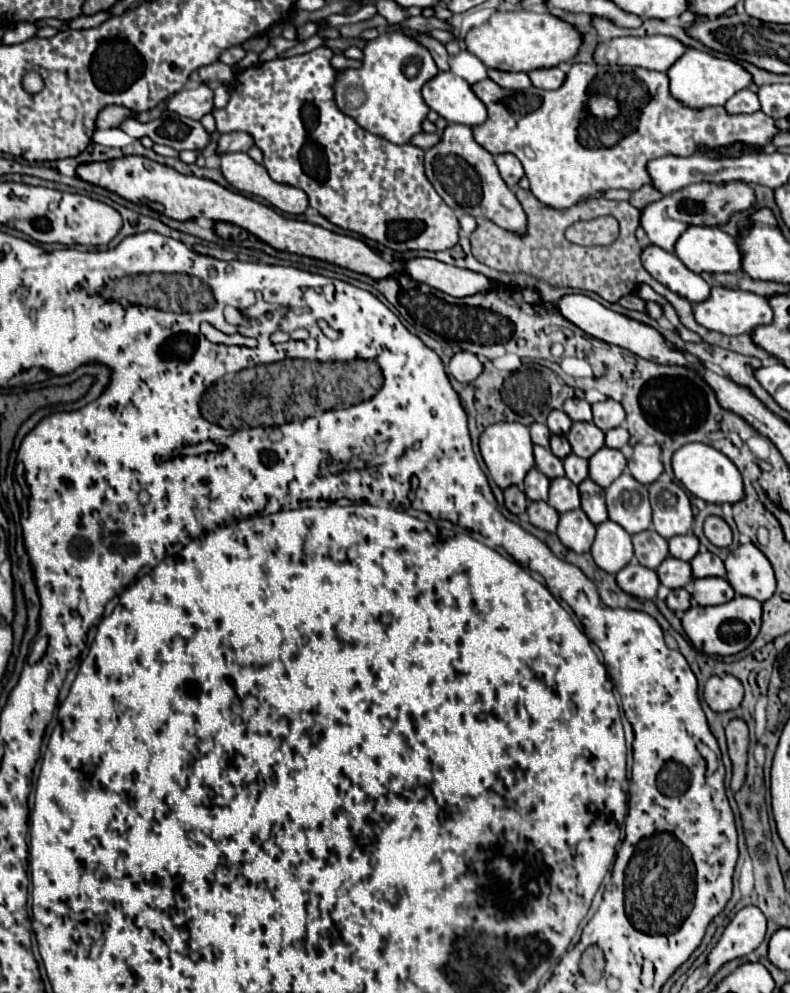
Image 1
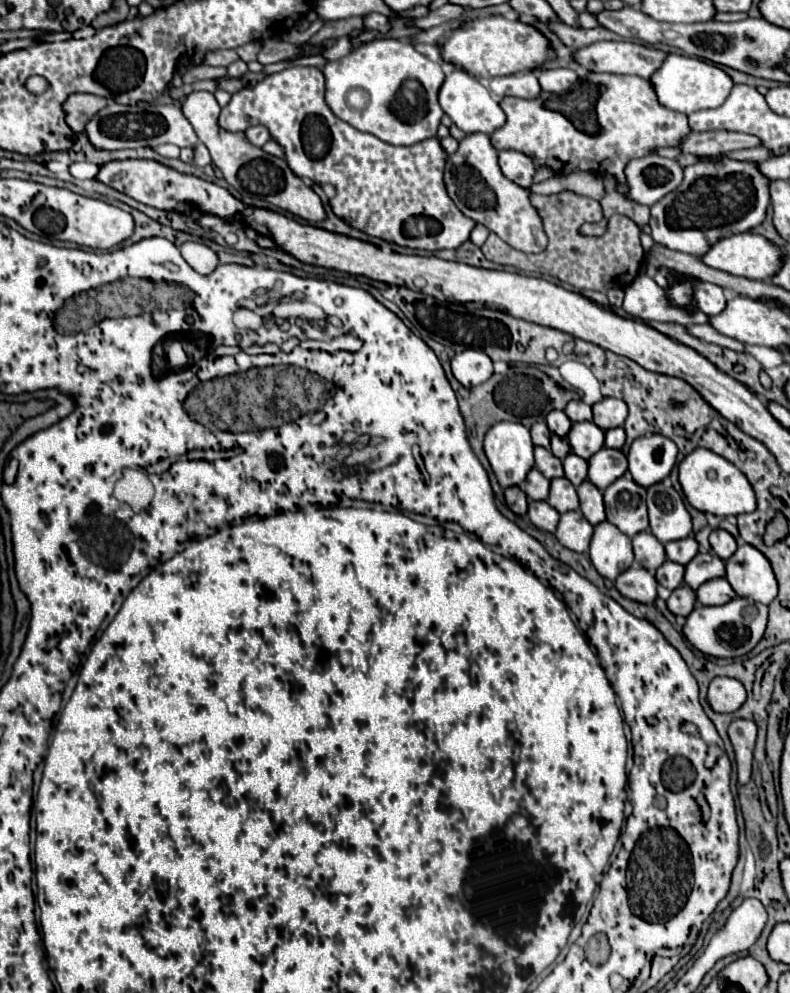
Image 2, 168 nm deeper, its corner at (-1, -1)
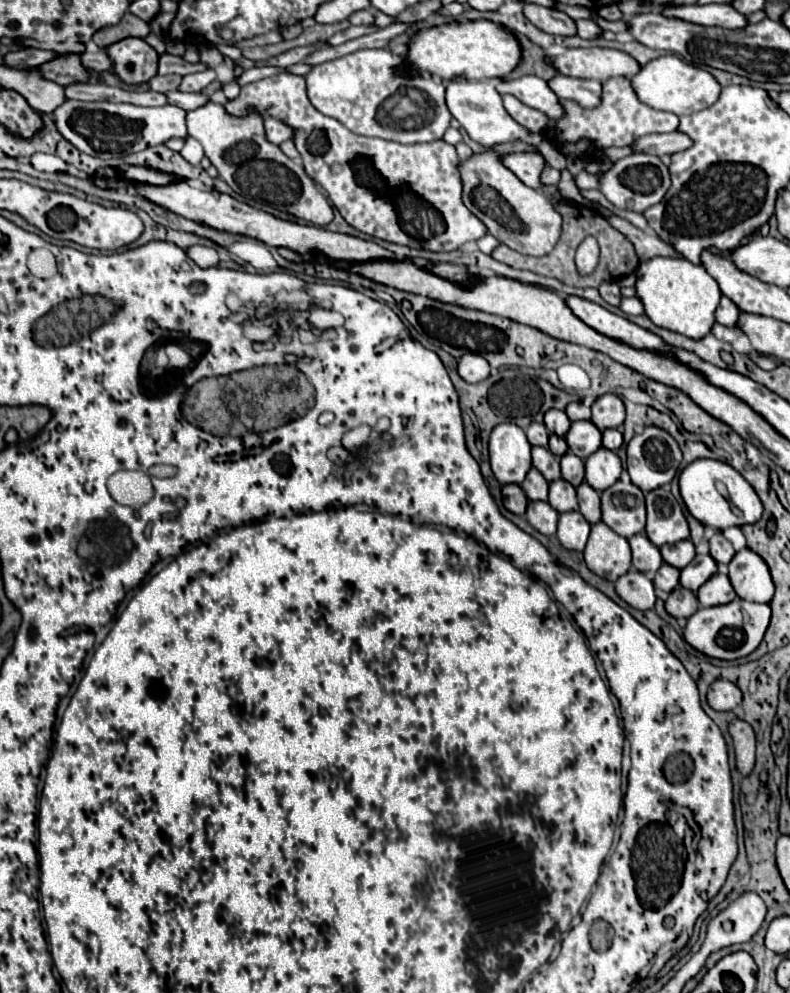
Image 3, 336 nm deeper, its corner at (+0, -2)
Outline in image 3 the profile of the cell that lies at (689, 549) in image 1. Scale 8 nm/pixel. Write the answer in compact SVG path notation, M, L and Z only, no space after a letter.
M683 539L675 545L663 545L661 547L661 555L663 555L663 561L677 567L677 569L683 569L687 567L693 557L695 557L695 547L691 543L691 539Z

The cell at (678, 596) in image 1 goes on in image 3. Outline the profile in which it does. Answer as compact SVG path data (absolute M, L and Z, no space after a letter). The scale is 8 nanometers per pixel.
M681 585L675 587L671 593L669 593L669 599L665 601L665 609L669 615L673 617L691 617L697 609L699 609L699 601L697 601L697 595L689 589L683 589Z

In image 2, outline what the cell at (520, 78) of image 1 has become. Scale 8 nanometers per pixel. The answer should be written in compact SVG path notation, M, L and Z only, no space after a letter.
M518 72L518 74L510 74L510 76L490 78L490 92L498 98L516 96L516 98L524 98L524 100L534 100L536 96L540 96L542 88L540 88L534 72Z

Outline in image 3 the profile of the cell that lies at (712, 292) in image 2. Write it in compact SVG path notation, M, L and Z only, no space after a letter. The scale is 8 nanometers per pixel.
M721 295L719 307L717 307L717 311L715 311L715 319L717 319L717 323L727 325L727 327L735 327L735 323L737 323L737 315L739 315L737 305L735 305L729 297L723 297L723 295Z

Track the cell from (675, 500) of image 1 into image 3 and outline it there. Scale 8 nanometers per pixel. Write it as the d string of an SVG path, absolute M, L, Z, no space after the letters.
M669 485L657 487L647 493L647 537L653 545L679 543L689 537L689 525L681 505L671 495Z

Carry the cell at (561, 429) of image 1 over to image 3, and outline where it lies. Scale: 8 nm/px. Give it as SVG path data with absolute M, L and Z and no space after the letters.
M551 409L545 413L545 427L549 429L549 433L555 433L559 437L565 437L565 433L569 431L571 427L571 421L567 419L565 411L559 411L559 409Z

